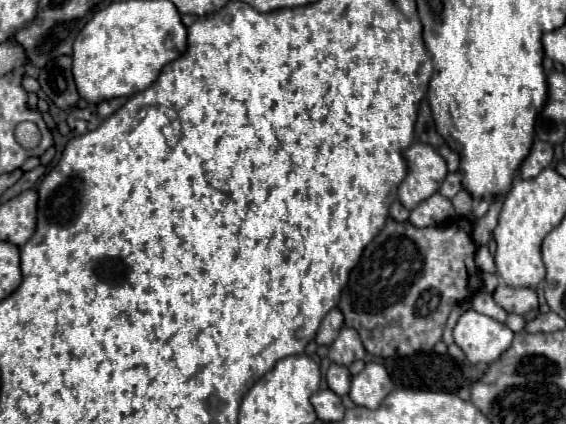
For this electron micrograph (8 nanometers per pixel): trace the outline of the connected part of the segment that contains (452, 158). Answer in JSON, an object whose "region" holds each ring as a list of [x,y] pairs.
{"region":[[[443,144],[443,146],[439,148],[439,154],[445,158],[447,168],[449,168],[451,172],[457,172],[457,170],[459,170],[459,154],[457,154],[457,152],[453,152],[447,144]]]}

